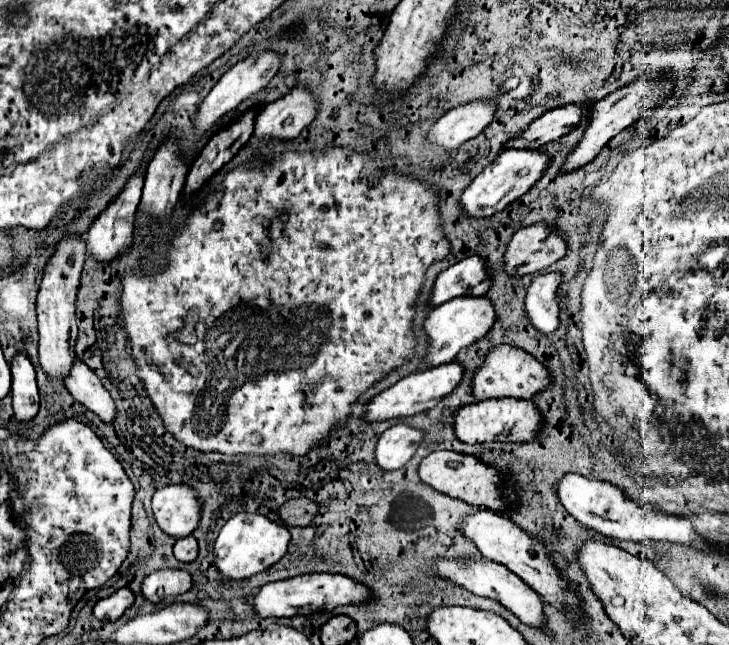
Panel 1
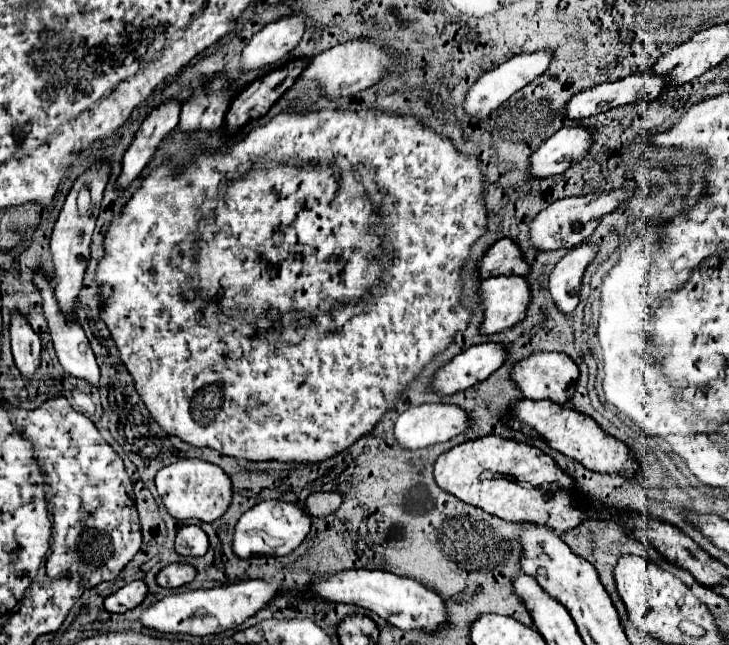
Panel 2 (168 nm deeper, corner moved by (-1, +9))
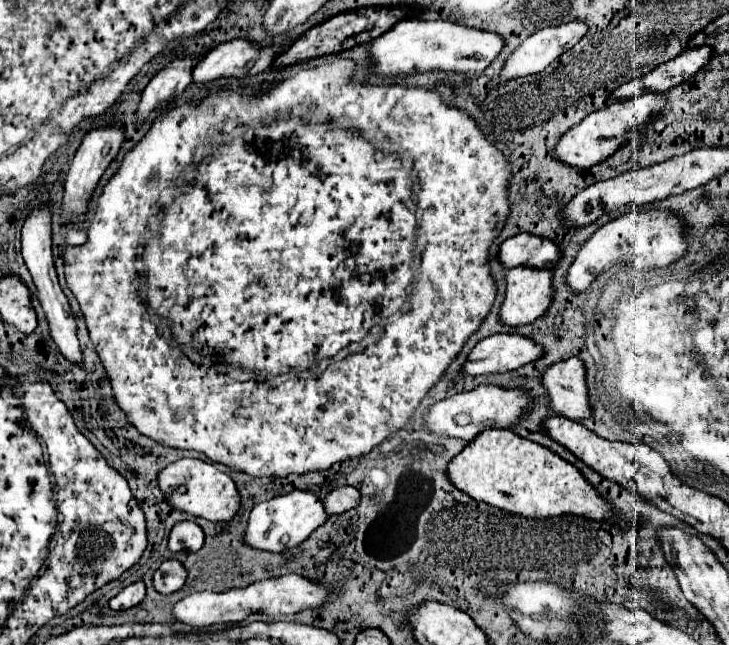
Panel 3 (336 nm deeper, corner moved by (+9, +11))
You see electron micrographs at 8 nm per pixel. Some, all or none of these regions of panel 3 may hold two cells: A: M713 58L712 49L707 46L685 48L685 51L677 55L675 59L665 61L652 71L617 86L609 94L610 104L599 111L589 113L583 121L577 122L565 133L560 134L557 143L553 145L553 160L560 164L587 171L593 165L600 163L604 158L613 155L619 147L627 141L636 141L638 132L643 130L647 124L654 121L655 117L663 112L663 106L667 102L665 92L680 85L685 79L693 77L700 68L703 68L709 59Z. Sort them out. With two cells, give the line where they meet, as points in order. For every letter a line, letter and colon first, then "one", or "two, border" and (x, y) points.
A: two, border (664, 94), (648, 92), (640, 96), (610, 101)

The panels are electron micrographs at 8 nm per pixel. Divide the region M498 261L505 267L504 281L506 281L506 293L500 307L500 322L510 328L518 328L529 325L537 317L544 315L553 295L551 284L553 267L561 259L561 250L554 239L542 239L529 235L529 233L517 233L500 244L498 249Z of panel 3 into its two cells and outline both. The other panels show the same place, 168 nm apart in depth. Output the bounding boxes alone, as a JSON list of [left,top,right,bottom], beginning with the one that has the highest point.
[[498,233,561,270],[500,266,553,328]]

